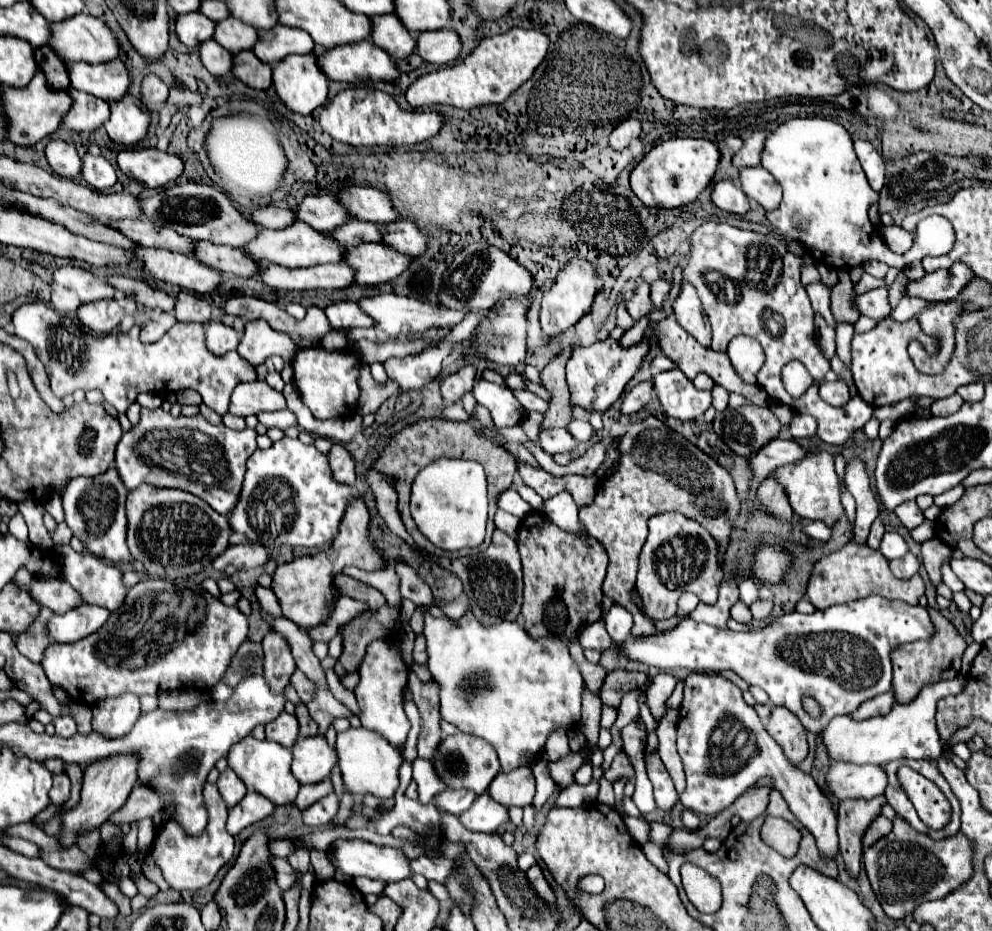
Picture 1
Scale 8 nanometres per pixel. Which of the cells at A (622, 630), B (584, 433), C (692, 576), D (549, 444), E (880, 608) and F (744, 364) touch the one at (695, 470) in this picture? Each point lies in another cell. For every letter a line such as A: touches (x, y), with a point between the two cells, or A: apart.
A: touches (628, 612)
B: apart
C: touches (684, 516)
D: apart
E: touches (643, 636)
F: apart

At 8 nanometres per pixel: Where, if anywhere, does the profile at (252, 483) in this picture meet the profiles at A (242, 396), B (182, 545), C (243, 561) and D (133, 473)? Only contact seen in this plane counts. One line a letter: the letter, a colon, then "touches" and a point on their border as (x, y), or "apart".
A: apart
B: touches (229, 524)
C: touches (258, 542)
D: touches (242, 482)

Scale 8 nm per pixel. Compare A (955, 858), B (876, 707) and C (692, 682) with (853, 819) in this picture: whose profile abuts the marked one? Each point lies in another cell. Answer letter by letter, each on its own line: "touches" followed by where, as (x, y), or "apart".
A: touches (861, 856)
B: apart
C: touches (838, 833)

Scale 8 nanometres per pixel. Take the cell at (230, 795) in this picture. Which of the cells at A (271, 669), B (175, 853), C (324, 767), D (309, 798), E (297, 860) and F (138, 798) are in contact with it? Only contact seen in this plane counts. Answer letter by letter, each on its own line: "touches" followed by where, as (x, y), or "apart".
A: apart
B: touches (221, 796)
C: apart
D: apart
E: apart
F: apart

